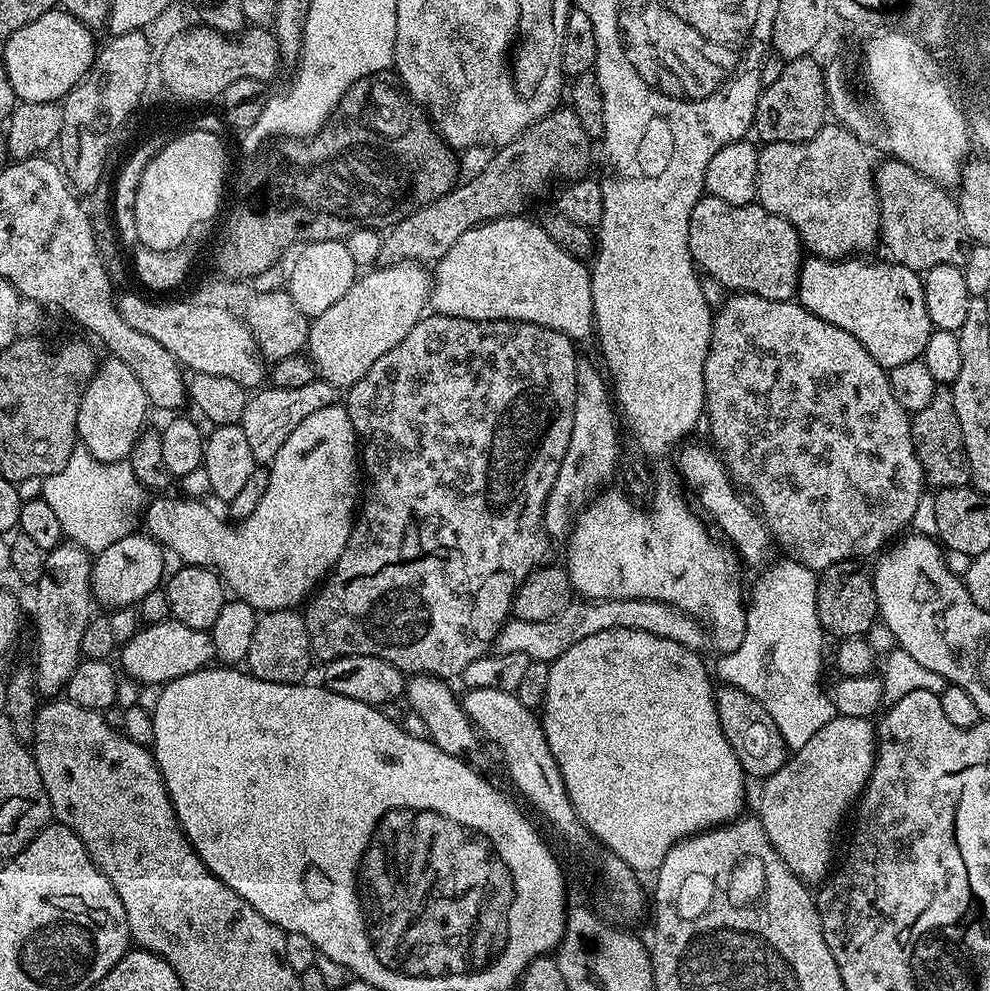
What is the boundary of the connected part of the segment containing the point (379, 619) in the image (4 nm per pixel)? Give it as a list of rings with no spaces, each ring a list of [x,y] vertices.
[[[428,314],[417,322],[406,338],[402,338],[402,342],[398,342],[398,346],[394,346],[394,350],[378,358],[362,379],[347,389],[346,407],[362,449],[362,476],[368,479],[368,485],[362,488],[362,507],[355,517],[347,550],[340,555],[336,567],[328,573],[322,587],[307,601],[302,612],[312,643],[312,655],[317,661],[362,654],[382,658],[405,674],[459,678],[474,658],[489,655],[496,636],[513,611],[518,577],[512,572],[531,573],[549,559],[550,540],[542,531],[544,504],[558,478],[559,464],[570,446],[570,430],[574,430],[576,348],[566,334],[537,324],[524,324],[520,320],[442,322],[439,315]]]

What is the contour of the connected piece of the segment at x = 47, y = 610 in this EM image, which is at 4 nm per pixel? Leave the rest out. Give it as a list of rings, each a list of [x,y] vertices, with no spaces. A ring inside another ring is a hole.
[[[63,542],[44,557],[44,573],[34,585],[36,602],[35,691],[44,698],[56,698],[70,682],[70,674],[81,662],[82,634],[93,619],[92,566],[94,560],[85,548]]]

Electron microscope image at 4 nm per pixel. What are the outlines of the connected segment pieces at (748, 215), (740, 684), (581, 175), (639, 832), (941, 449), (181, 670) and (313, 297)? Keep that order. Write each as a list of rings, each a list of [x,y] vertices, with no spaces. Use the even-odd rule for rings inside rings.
[[[705,194],[690,210],[688,245],[692,262],[703,275],[717,279],[725,289],[749,292],[771,300],[792,300],[800,287],[800,265],[802,263],[802,241],[796,227],[778,214],[770,214],[758,202],[746,205],[731,205],[722,198]]]
[[[795,558],[780,560],[777,564],[769,563],[763,569],[760,581],[756,584],[756,593],[751,593],[746,604],[746,634],[742,638],[742,646],[738,650],[721,655],[720,661],[714,664],[714,676],[725,685],[750,694],[774,718],[774,726],[782,734],[789,749],[795,750],[806,746],[826,722],[830,722],[834,709],[829,693],[820,689],[820,636],[822,629],[816,613],[816,581],[817,573],[801,564]]]
[[[557,106],[550,114],[536,121],[514,142],[510,142],[504,148],[497,148],[491,153],[488,165],[477,176],[472,176],[468,181],[457,183],[456,187],[448,191],[442,198],[430,202],[424,208],[417,208],[412,215],[405,220],[400,220],[387,229],[384,245],[380,248],[381,265],[403,264],[405,262],[439,262],[448,253],[450,246],[466,234],[466,230],[476,228],[479,224],[485,224],[491,220],[497,220],[503,216],[518,216],[525,211],[524,207],[535,198],[539,192],[548,188],[548,183],[555,176],[561,176],[561,181],[571,182],[583,180],[589,175],[588,167],[592,164],[593,137],[589,136],[578,114],[571,106]]]
[[[614,628],[590,634],[588,638],[574,642],[570,649],[550,664],[552,673],[550,683],[546,686],[542,723],[546,742],[550,742],[550,750],[558,762],[558,770],[566,782],[566,790],[570,794],[576,817],[588,827],[589,833],[595,839],[597,836],[608,847],[605,849],[611,855],[622,858],[622,862],[626,862],[637,874],[655,873],[675,841],[694,836],[697,832],[705,832],[707,828],[729,823],[730,818],[739,817],[745,811],[746,777],[734,750],[730,750],[730,742],[726,742],[726,734],[722,734],[716,709],[714,680],[710,675],[709,665],[708,668],[704,665],[704,658],[701,653],[678,642],[670,642],[670,638],[658,638],[652,633],[639,632],[637,629]]]
[[[948,386],[937,387],[934,398],[923,410],[918,410],[911,417],[912,445],[918,454],[918,462],[924,471],[925,481],[933,484],[933,489],[963,488],[969,483],[970,469],[964,439],[962,438],[962,426],[958,426],[958,413],[954,411],[954,398],[952,389]]]
[[[171,619],[157,624],[144,624],[119,649],[119,667],[123,675],[141,686],[156,684],[163,686],[186,674],[194,674],[199,668],[209,667],[216,660],[216,651],[211,631],[194,630],[194,626],[182,626],[182,622]]]
[[[341,240],[309,241],[301,247],[302,251],[296,258],[292,270],[286,278],[286,291],[290,293],[292,301],[302,310],[304,316],[316,319],[323,311],[334,306],[339,298],[349,292],[350,286],[358,278],[356,262],[353,254]]]

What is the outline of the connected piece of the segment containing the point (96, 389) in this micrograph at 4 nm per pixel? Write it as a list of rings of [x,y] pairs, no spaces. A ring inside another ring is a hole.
[[[115,358],[101,359],[92,381],[86,386],[82,406],[78,410],[76,434],[79,443],[94,458],[103,464],[119,464],[127,461],[136,445],[136,439],[146,426],[150,405],[146,398],[146,390],[142,390],[142,382],[134,378],[134,370],[126,366],[126,362]]]

